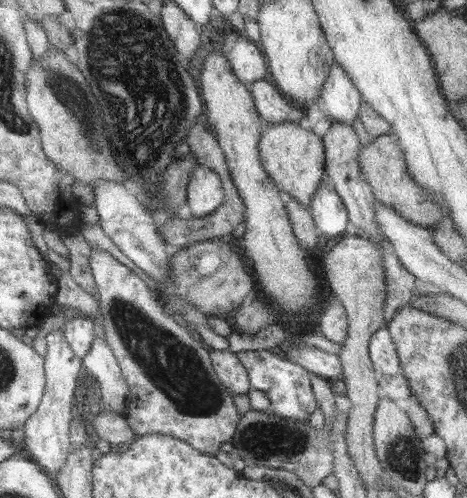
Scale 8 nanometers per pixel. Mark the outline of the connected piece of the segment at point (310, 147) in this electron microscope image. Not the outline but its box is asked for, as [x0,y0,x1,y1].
[261,124,327,208]

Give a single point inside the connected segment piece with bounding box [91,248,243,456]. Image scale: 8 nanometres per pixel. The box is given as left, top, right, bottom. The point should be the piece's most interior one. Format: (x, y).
(178, 392)

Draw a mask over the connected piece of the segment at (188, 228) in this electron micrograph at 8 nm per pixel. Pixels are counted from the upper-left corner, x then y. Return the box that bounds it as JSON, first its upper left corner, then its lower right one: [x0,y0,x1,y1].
[159,124,247,256]

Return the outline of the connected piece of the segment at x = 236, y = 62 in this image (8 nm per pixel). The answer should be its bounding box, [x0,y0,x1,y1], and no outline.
[229,38,271,84]

